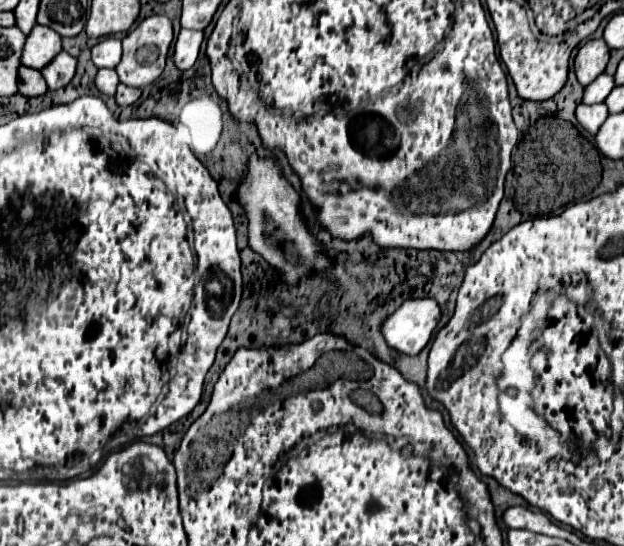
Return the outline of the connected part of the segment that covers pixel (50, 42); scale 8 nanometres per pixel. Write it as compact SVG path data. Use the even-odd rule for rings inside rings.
M36 24L32 28L32 32L26 36L24 54L22 54L20 62L24 66L40 70L40 66L46 66L60 50L62 50L60 36L52 28Z

